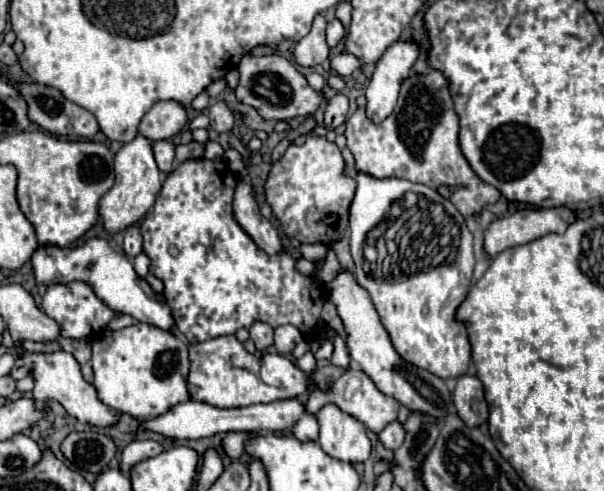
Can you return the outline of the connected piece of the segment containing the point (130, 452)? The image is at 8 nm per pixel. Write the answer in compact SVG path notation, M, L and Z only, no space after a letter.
M134 440L134 442L130 442L122 450L122 458L120 458L118 470L124 472L124 474L128 474L128 470L132 466L136 466L136 462L142 462L144 458L158 456L160 452L162 452L162 446L156 440Z

